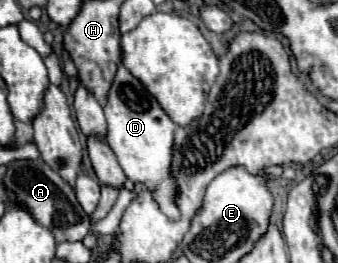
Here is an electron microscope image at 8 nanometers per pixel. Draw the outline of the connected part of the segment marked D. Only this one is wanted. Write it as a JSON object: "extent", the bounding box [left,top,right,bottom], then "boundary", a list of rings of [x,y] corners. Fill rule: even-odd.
{"extent":[103,66,181,220],"boundary":[[[125,66],[117,70],[113,88],[109,92],[109,102],[103,108],[107,118],[107,144],[117,156],[119,166],[123,168],[125,176],[135,182],[143,184],[159,204],[161,212],[169,220],[179,220],[181,212],[177,206],[179,186],[175,176],[171,174],[171,158],[173,158],[173,132],[175,124],[163,112],[159,102],[145,90],[145,86],[133,78]]]}

